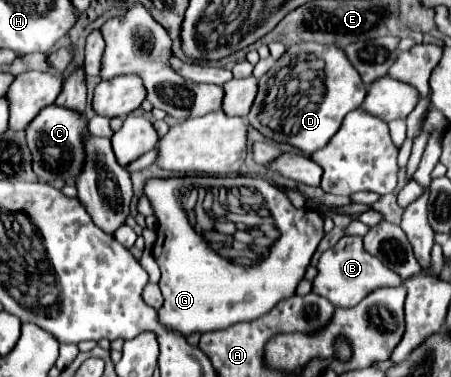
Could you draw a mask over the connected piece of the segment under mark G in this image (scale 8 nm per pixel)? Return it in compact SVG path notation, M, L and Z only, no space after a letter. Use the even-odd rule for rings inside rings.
M240 175L240 187L248 187L250 191L258 193L262 197L262 205L272 211L272 221L276 227L276 239L268 245L268 237L256 239L256 243L250 243L250 249L244 249L246 245L240 245L234 235L228 237L222 231L218 231L218 223L214 223L214 233L198 233L194 225L190 223L188 211L184 209L180 195L190 185L196 185L194 177L166 177L166 179L148 179L144 183L144 195L148 197L154 215L158 219L158 237L154 243L154 259L160 265L162 277L160 277L160 291L164 295L164 305L158 311L162 317L162 325L174 325L174 329L182 329L182 333L190 335L194 331L206 333L214 329L226 329L238 321L252 321L254 317L262 317L262 313L268 313L280 299L286 299L294 295L296 285L302 281L306 267L310 265L310 259L324 237L324 219L318 211L310 207L296 209L288 197L274 185L268 183L264 177L248 177ZM194 259L196 269L188 269L190 261Z

